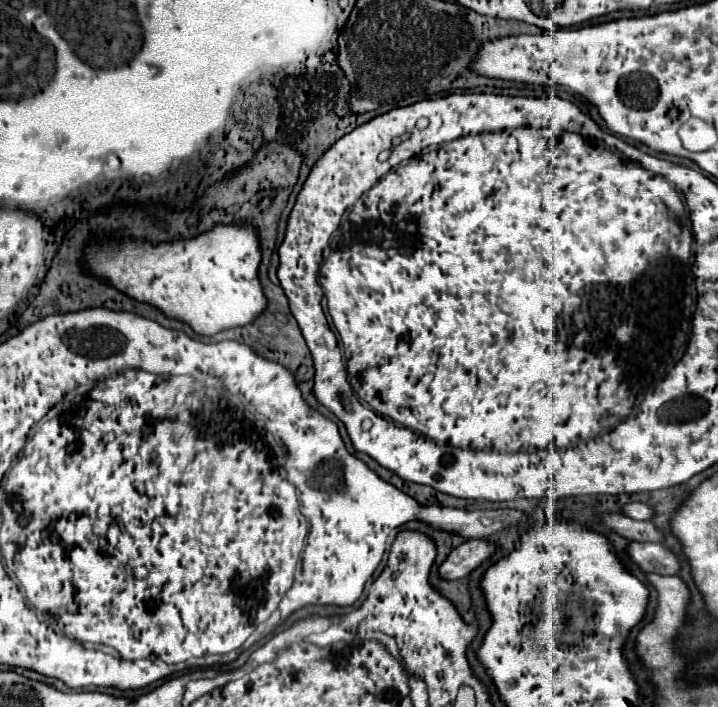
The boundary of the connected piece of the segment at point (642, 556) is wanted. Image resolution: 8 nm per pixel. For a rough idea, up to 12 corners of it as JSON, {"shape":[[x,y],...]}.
{"shape":[[630,543],[628,553],[646,573],[678,575],[680,559],[660,543]]}

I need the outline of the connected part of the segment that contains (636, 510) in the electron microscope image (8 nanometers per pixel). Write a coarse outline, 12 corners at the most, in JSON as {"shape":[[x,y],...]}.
{"shape":[[628,503],[622,513],[638,521],[650,521],[654,509],[646,503]]}

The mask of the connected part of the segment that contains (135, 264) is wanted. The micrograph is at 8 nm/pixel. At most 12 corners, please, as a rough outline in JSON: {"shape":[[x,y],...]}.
{"shape":[[258,235],[90,245],[92,273],[202,335],[266,307]]}

